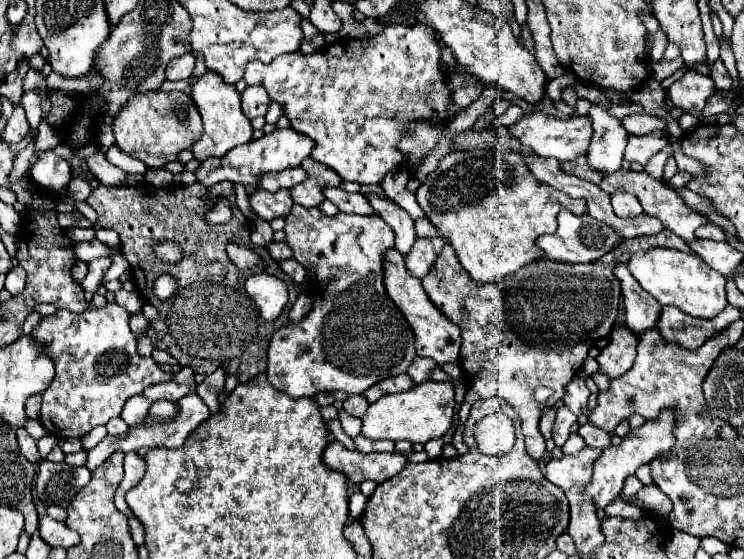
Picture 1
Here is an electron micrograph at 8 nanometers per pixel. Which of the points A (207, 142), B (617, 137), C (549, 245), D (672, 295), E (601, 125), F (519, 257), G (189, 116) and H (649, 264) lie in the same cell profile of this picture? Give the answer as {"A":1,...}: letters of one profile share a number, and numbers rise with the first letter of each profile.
{"A":1,"B":2,"C":3,"D":4,"E":2,"F":5,"G":6,"H":4}

